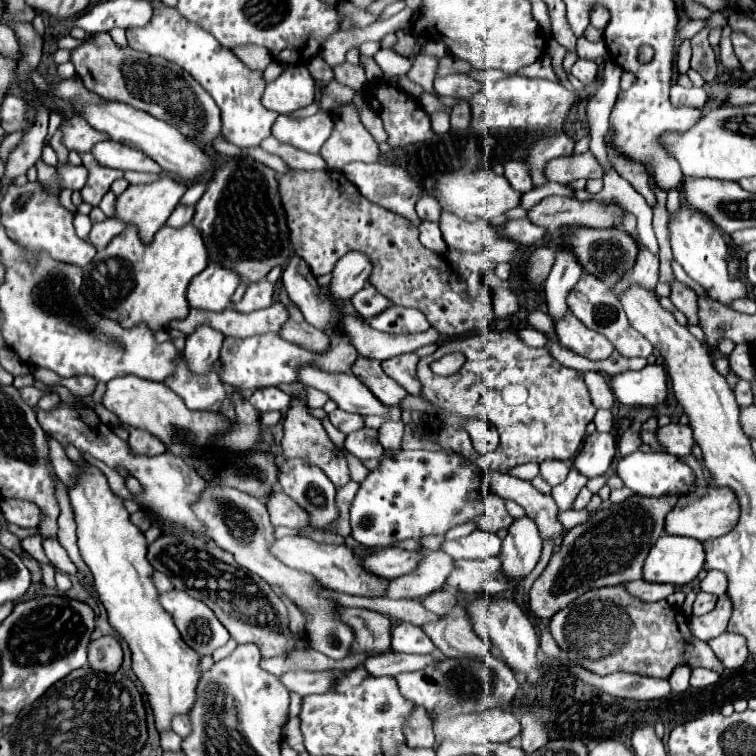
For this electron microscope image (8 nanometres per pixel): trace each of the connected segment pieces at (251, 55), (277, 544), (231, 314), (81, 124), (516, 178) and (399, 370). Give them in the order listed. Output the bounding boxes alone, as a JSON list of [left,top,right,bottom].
[[234,46,272,70],[268,536,388,598],[168,302,288,338],[60,116,106,154],[504,162,532,192],[382,352,422,396]]

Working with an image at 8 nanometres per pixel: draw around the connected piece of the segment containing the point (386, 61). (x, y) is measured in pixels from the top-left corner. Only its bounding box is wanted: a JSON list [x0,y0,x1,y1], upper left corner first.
[374,49,414,76]

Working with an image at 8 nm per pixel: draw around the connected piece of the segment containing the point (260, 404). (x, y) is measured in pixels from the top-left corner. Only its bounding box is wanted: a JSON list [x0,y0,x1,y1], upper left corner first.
[250,388,292,412]

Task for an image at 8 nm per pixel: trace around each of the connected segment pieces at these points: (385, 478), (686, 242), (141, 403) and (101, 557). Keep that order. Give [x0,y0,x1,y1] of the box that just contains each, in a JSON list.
[[350,450,490,548],[668,206,748,306],[102,376,230,460],[70,466,200,732]]

